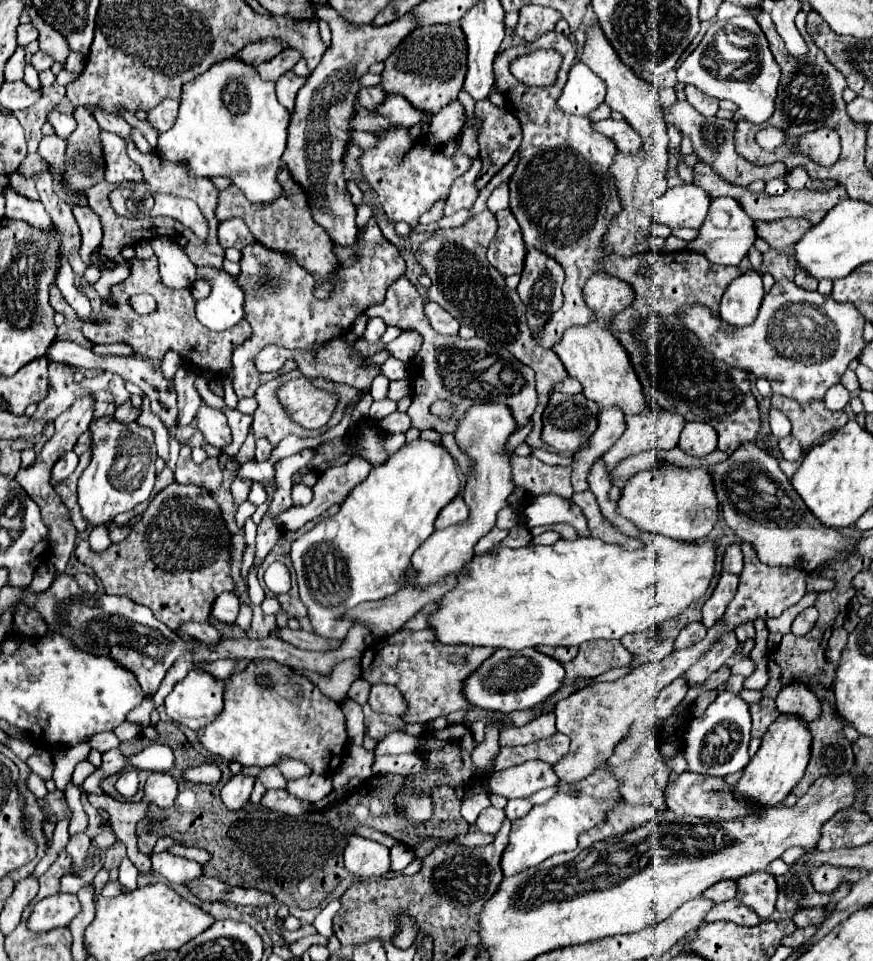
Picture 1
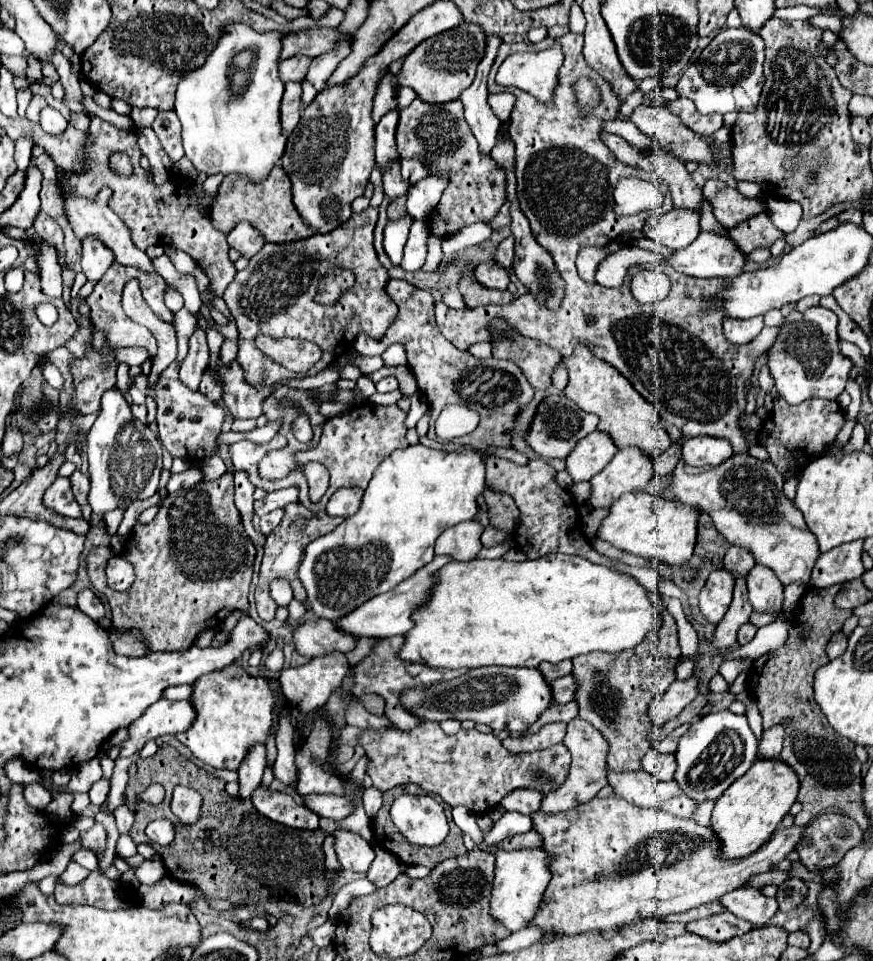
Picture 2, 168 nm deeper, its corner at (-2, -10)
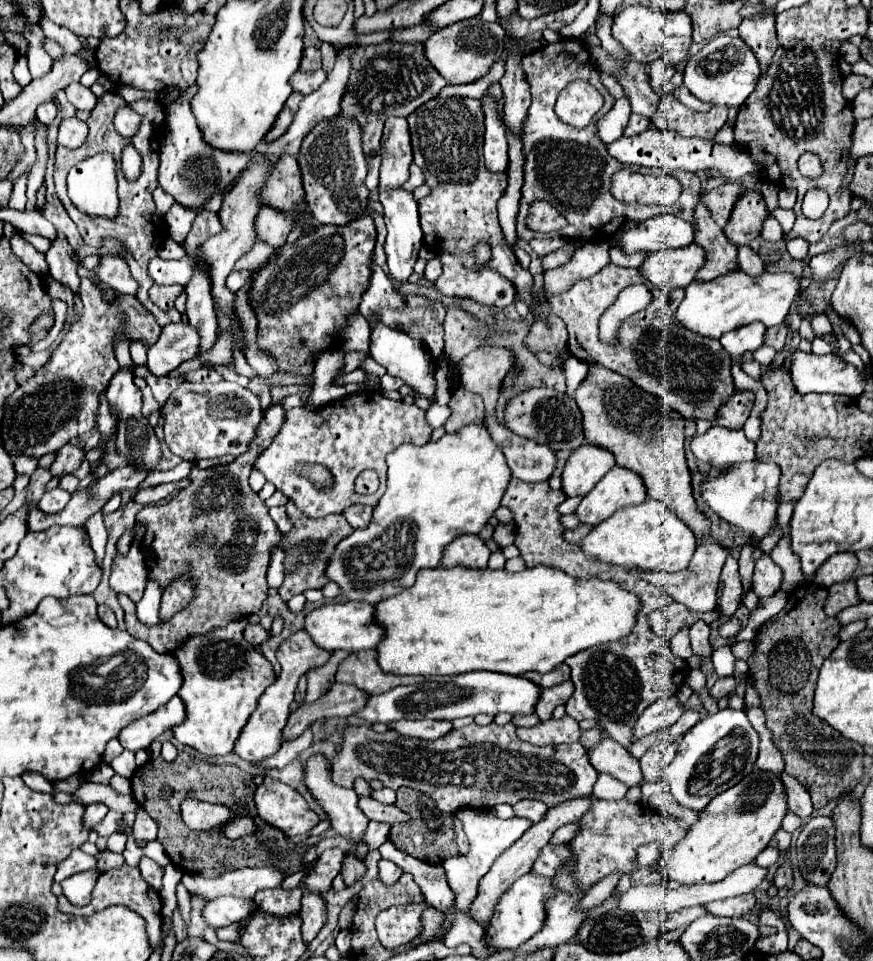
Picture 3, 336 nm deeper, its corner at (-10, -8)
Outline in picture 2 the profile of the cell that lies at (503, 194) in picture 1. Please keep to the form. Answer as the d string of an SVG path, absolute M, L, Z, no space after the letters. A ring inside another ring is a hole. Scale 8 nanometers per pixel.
M483 222L466 226L458 234L444 238L442 251L444 254L452 254L454 251L477 245L487 239L492 231L491 225Z

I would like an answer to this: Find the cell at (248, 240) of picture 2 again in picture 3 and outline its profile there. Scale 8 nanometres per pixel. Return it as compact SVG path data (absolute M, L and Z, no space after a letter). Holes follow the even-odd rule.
M262 206L256 218L258 238L264 242L270 242L274 248L280 248L286 242L288 232L292 230L290 212L282 212L270 206Z

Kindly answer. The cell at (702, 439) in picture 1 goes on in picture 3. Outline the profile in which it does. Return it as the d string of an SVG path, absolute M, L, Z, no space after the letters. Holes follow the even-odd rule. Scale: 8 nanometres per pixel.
M716 424L708 432L694 436L690 448L700 462L712 466L738 464L756 458L756 444L750 442L742 430L730 430Z

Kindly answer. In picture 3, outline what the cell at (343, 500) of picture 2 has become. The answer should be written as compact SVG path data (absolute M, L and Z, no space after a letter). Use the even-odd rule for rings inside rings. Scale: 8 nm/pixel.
M350 506L350 508L346 508L344 516L346 516L348 524L358 530L358 528L366 528L370 524L372 510L374 510L372 506Z

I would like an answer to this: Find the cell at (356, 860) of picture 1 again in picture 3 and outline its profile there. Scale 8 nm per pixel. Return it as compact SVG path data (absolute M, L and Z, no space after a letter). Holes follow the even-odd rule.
M314 754L314 756L308 758L308 762L304 766L304 784L306 784L308 792L312 794L312 798L318 802L318 806L330 818L332 828L336 832L340 832L344 838L348 838L350 842L354 842L356 844L356 856L360 860L364 860L366 854L368 854L368 848L362 842L358 842L358 840L360 840L360 836L364 834L364 830L368 826L368 818L358 808L358 796L356 796L356 792L354 790L348 790L348 788L342 788L342 786L338 786L338 784L332 782L332 770L330 770L328 758L324 754Z

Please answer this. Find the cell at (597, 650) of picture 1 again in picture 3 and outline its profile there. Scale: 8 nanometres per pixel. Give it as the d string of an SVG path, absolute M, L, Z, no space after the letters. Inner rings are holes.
M562 682L558 686L552 686L552 688L546 688L540 692L540 698L538 698L538 704L536 704L536 714L538 718L544 722L544 720L550 720L550 712L560 706L560 704L566 704L566 700L572 696L574 692L574 686L572 682Z

